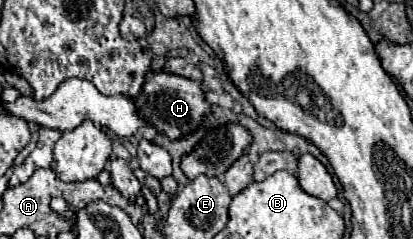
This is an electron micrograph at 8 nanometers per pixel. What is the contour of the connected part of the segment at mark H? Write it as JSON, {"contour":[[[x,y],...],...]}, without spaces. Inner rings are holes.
{"contour":[[[153,73],[145,85],[143,85],[143,93],[137,95],[137,109],[141,113],[141,117],[155,127],[157,131],[165,133],[169,139],[179,139],[191,131],[195,131],[203,117],[209,113],[209,103],[203,97],[203,89],[201,83],[179,77],[179,75],[171,75],[171,73]]]}

